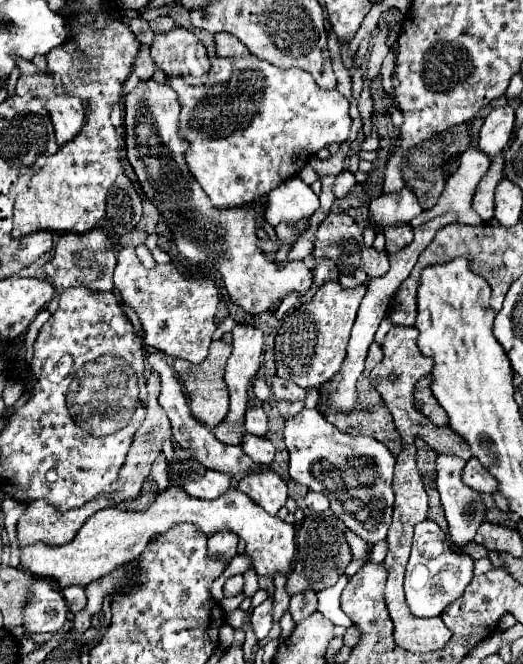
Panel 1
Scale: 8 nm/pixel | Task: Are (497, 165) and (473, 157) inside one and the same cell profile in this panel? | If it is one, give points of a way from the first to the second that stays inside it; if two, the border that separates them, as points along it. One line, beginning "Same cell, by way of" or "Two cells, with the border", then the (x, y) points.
Two cells, with the border (486, 223), (473, 209), (472, 200), (478, 183), (480, 183), (490, 168), (491, 160)

